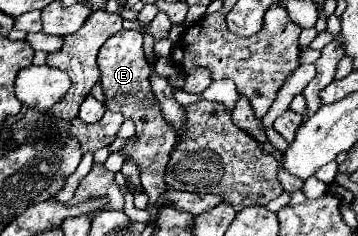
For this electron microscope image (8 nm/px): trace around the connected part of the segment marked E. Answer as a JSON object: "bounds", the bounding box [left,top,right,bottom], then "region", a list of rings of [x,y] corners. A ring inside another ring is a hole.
{"bounds":[97,29,177,201],"region":[[[137,29],[131,31],[119,31],[117,35],[113,35],[101,49],[97,55],[97,65],[101,71],[101,87],[105,93],[105,107],[109,111],[121,113],[125,119],[131,119],[137,127],[135,131],[135,143],[125,145],[119,153],[123,155],[125,161],[135,161],[135,165],[139,167],[139,177],[141,177],[141,187],[143,191],[147,191],[149,201],[155,201],[155,197],[161,197],[167,191],[165,185],[165,167],[169,161],[169,155],[175,147],[177,141],[177,129],[173,125],[169,125],[163,115],[161,115],[161,107],[155,101],[155,95],[151,93],[149,87],[149,73],[151,67],[145,59],[143,53],[143,35]]]}

